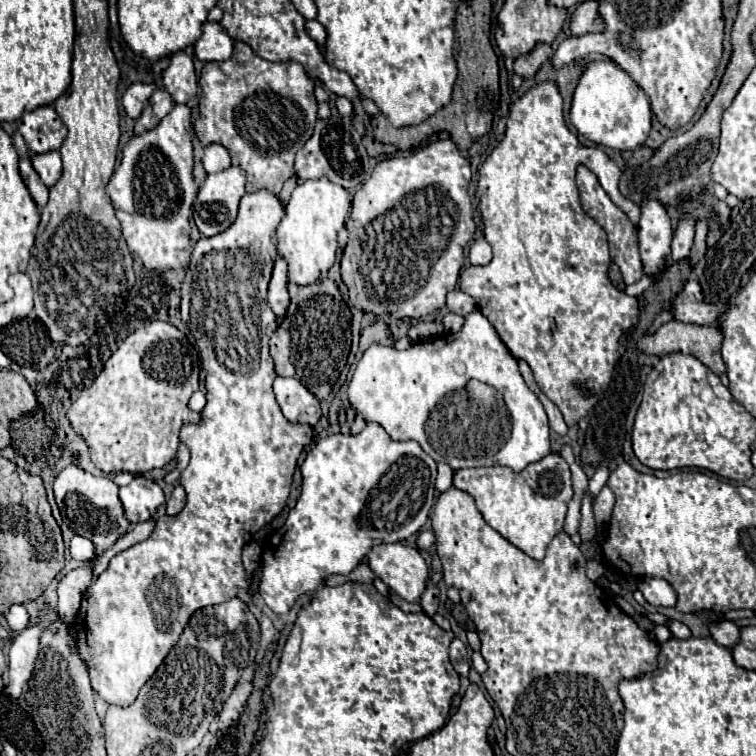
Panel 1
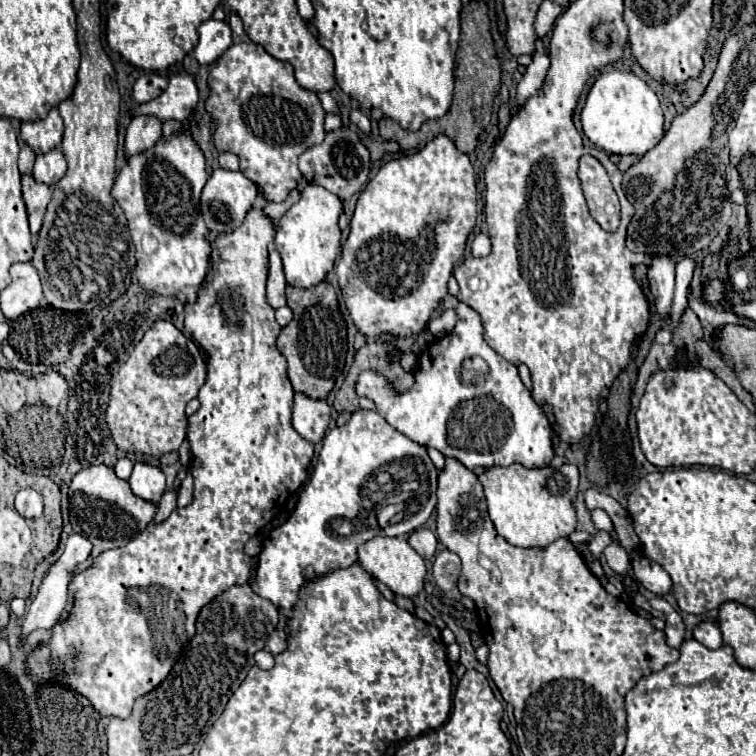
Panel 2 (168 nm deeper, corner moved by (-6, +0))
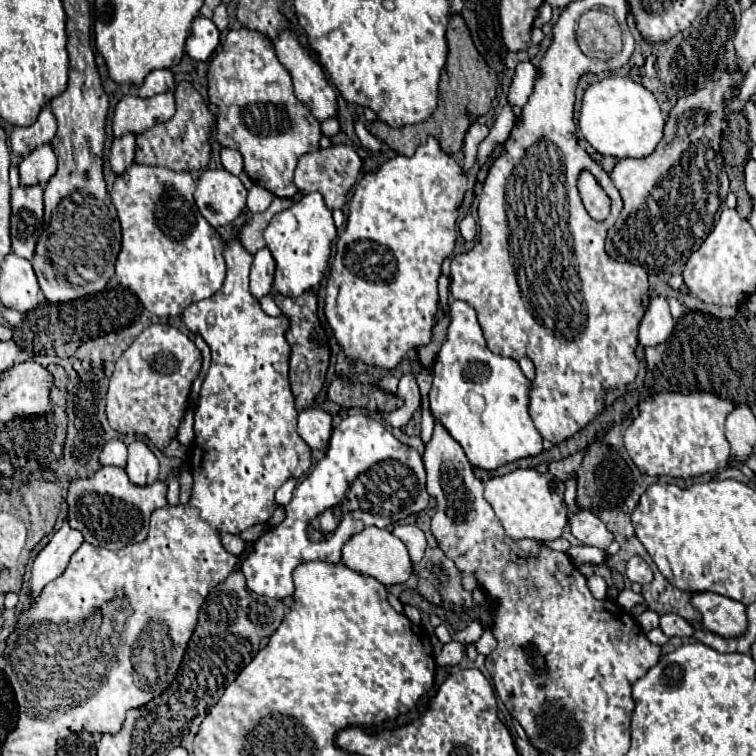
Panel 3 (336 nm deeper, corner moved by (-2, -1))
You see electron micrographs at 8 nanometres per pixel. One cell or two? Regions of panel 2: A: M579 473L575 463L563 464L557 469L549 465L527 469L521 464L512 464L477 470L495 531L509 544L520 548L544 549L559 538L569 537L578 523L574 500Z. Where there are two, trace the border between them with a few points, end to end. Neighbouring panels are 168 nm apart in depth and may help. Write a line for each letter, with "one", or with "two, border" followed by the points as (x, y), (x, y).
A: one

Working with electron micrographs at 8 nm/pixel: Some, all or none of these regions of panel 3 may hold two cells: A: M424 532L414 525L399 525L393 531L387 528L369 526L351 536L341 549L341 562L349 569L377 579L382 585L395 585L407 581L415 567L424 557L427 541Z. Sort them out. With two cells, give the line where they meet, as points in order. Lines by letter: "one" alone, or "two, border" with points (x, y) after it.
A: two, border (392, 531), (403, 543), (408, 557), (414, 565)

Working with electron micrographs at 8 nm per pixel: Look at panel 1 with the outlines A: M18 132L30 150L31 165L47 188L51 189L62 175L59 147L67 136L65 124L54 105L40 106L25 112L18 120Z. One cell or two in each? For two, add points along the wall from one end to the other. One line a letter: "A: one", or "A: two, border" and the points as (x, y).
A: two, border (58, 151), (50, 149), (42, 153), (33, 152), (31, 154)

